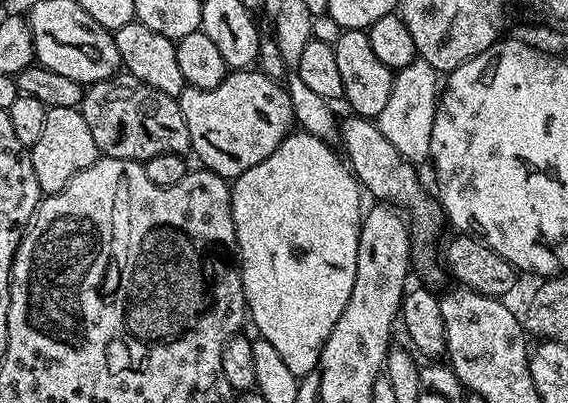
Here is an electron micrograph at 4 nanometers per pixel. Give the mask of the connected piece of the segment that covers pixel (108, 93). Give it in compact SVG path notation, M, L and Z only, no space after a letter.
M119 71L114 77L88 86L79 108L83 119L87 119L87 128L95 139L98 154L143 163L151 159L151 155L190 152L180 100L163 95L163 91L155 91L155 87L147 87L147 83L130 73Z

